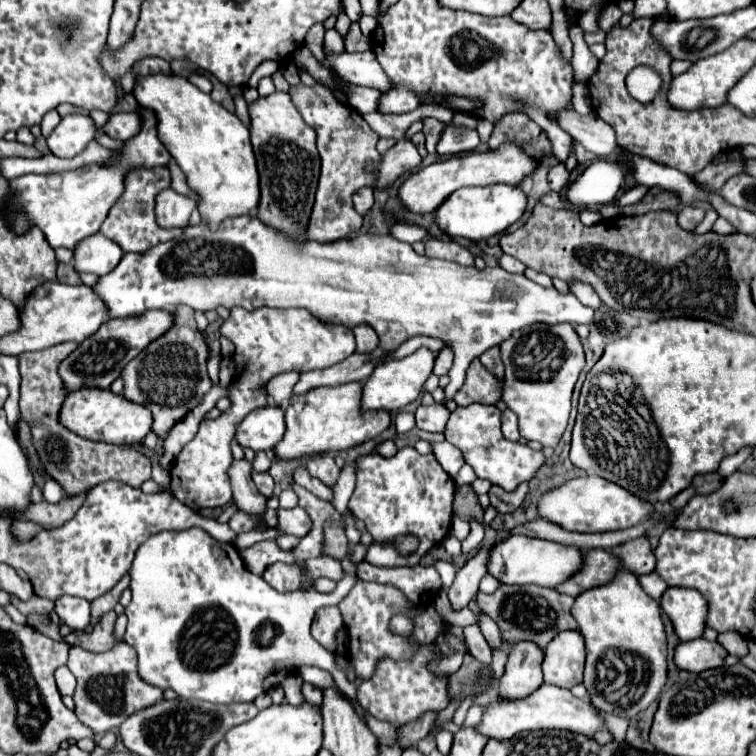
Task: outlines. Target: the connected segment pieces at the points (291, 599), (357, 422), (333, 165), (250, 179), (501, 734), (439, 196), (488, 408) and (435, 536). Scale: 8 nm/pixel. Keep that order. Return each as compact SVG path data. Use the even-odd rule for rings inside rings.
M192 527L192 529L184 529L184 531L162 531L162 533L156 533L152 535L136 553L136 559L132 563L132 569L130 569L130 591L132 591L132 601L130 605L126 607L126 617L128 617L128 627L126 627L126 633L124 633L124 641L136 649L138 653L138 677L142 681L146 681L148 685L154 685L158 689L172 689L178 693L178 697L182 699L202 699L202 701L210 701L210 703L222 703L222 705L230 705L230 703L252 703L260 693L266 693L270 687L278 685L284 681L284 677L288 673L292 673L294 669L298 669L300 665L314 665L314 667L320 667L324 671L328 671L332 677L334 677L334 683L336 687L350 699L354 711L358 713L358 717L366 723L366 717L364 717L364 711L362 707L358 705L358 699L356 699L356 683L348 679L346 671L336 663L336 655L326 651L324 647L320 647L312 635L310 635L310 623L314 619L314 613L316 609L324 607L324 605L338 605L340 599L350 591L350 587L354 587L354 583L358 581L356 579L356 565L352 565L350 559L342 559L340 563L344 563L344 569L346 569L346 575L344 579L336 585L336 589L328 595L322 595L314 589L310 591L294 591L294 593L278 593L274 591L262 577L258 575L252 575L246 567L244 567L244 561L240 559L240 553L236 549L234 543L222 543L222 541L216 541L212 539L204 529L200 527Z
M352 381L334 387L314 387L304 395L292 395L286 407L286 433L274 447L280 459L294 459L302 455L320 455L328 451L342 451L378 437L390 425L388 411L364 411L360 407L362 383Z
M322 85L290 87L290 97L300 111L302 119L318 133L318 151L322 159L322 173L318 181L316 201L306 227L310 241L338 241L362 227L362 217L352 205L352 193L360 187L374 187L374 179L364 171L366 161L380 159L376 149L378 135L364 123L364 119L352 111L352 107L336 101L332 91Z
M174 73L140 77L132 93L142 109L154 111L160 141L188 175L188 185L202 197L198 211L204 223L216 227L216 223L226 217L256 215L260 185L250 145L250 131L234 113L228 113L222 105L214 103L210 95Z
M544 683L538 691L524 699L498 699L492 705L488 705L482 713L482 721L476 725L476 731L486 735L488 739L508 741L514 739L518 733L538 729L566 729L592 737L602 727L604 727L602 717L592 709L588 701L574 697L568 689Z
M502 143L494 151L488 149L488 151L478 151L478 153L476 151L460 153L450 157L450 159L446 159L446 161L438 161L438 163L432 163L432 165L420 169L418 173L410 175L402 183L402 187L398 191L398 197L414 213L432 213L454 191L458 191L462 187L476 187L476 185L484 187L484 185L492 185L492 183L518 185L526 175L532 175L538 165L540 165L540 161L530 157L520 145L516 145L516 143Z
M472 403L468 407L456 407L456 411L450 413L444 435L446 441L462 451L464 461L474 469L478 479L486 479L492 485L502 487L504 491L514 491L520 483L530 481L546 459L542 451L534 451L524 443L512 443L504 439L500 431L500 409L496 409L494 405Z
M414 447L400 449L394 457L384 459L380 455L358 457L358 481L350 499L350 509L364 521L366 531L372 533L374 543L368 549L366 561L376 567L414 567L444 537L452 527L452 503L456 483L440 467L434 455L420 455ZM396 535L418 535L420 547L414 555L402 557L394 547L382 545Z

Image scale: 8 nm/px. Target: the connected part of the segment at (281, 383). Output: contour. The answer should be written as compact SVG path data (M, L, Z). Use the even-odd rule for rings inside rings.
M290 371L290 373L284 373L284 375L276 375L276 379L272 379L272 383L268 383L268 393L270 393L270 397L274 399L274 403L278 407L282 407L286 399L276 399L276 395L290 397L296 381L298 381L298 375Z

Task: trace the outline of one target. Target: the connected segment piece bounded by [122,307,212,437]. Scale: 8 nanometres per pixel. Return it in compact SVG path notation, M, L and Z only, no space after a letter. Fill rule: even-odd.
M190 307L176 309L176 327L164 333L164 337L150 343L122 373L124 397L148 407L154 415L154 433L164 437L178 419L190 413L204 393L210 391L210 377L206 373L208 345L196 329L194 311Z

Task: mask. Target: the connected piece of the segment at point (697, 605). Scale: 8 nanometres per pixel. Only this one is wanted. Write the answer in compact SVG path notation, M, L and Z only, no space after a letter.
M668 587L660 605L672 619L674 631L682 641L702 637L706 629L708 603L700 591L690 587Z

